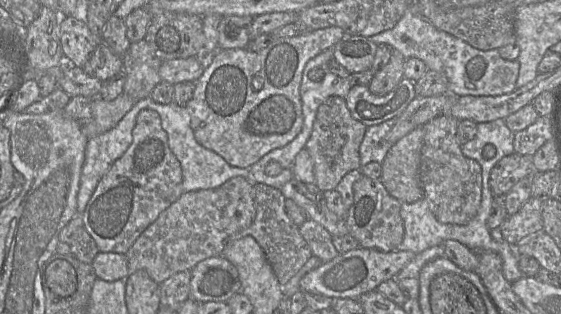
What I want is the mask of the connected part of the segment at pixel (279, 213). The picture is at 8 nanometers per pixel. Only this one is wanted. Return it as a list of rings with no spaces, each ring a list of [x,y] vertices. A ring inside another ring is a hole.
[[[254,184],[254,203],[256,215],[252,224],[227,238],[227,243],[251,236],[263,250],[279,284],[286,285],[301,267],[313,256],[306,240],[301,236],[296,226],[285,210],[285,200],[279,189],[265,185]]]

